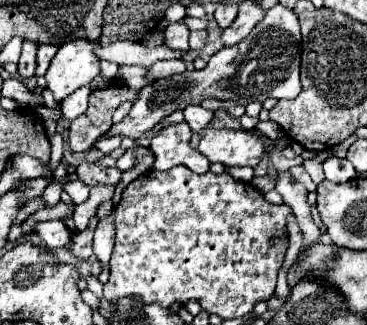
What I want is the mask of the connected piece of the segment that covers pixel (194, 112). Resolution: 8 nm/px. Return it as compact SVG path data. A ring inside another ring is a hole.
M186 106L184 116L186 116L186 122L190 124L190 128L192 128L194 132L206 128L208 122L212 120L212 112L206 110L206 108L202 108L202 106Z

